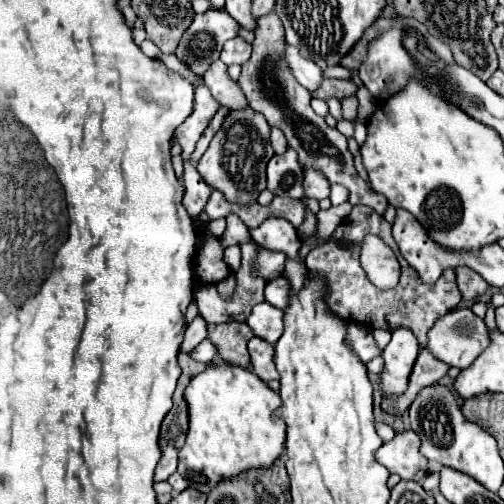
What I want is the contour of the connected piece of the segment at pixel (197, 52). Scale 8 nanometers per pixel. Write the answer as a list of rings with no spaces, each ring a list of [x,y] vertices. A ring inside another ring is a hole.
[[[206,10],[194,16],[194,22],[184,32],[176,56],[190,66],[192,72],[204,74],[218,60],[226,40],[238,36],[238,22],[226,10]]]

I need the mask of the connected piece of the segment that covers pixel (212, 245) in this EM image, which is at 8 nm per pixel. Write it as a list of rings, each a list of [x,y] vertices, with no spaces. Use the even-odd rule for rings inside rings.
[[[200,238],[198,252],[194,256],[194,280],[196,286],[216,284],[230,274],[230,268],[222,260],[222,246],[218,238]]]

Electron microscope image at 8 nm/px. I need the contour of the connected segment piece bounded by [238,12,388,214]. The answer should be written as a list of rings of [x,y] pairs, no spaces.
[[[270,12],[266,16],[260,16],[256,40],[252,44],[252,58],[246,64],[242,64],[242,72],[238,78],[238,86],[246,94],[250,108],[254,112],[260,112],[270,126],[280,128],[286,134],[288,146],[298,152],[300,164],[304,168],[316,168],[316,170],[324,172],[332,184],[346,186],[350,190],[352,206],[366,204],[366,206],[374,208],[378,214],[384,214],[388,200],[382,194],[372,192],[368,188],[368,184],[358,176],[358,172],[354,168],[354,158],[346,146],[346,136],[340,134],[338,130],[330,128],[324,122],[324,118],[320,118],[312,110],[312,106],[310,106],[312,96],[306,88],[302,88],[298,84],[298,80],[294,80],[290,68],[286,68],[286,60],[282,60],[282,48],[286,48],[286,40],[284,40],[282,20],[278,18],[278,14]]]

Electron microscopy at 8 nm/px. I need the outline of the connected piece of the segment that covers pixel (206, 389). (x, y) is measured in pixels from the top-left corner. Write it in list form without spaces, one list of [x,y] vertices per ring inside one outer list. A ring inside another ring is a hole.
[[[218,362],[190,380],[186,388],[186,402],[190,410],[190,428],[186,444],[178,452],[178,472],[188,480],[190,488],[208,494],[218,486],[220,480],[232,480],[252,468],[270,468],[280,458],[286,432],[284,424],[272,418],[272,412],[280,406],[280,396],[270,390],[258,376],[250,374],[250,370]]]

